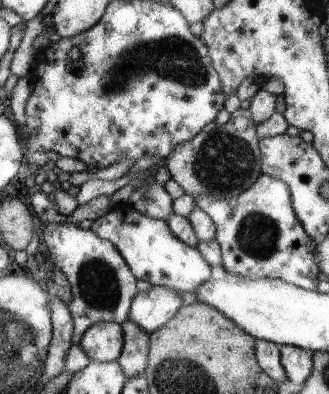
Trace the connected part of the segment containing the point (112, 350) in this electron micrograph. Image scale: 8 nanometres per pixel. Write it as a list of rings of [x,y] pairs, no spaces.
[[[115,323],[93,324],[80,340],[81,348],[93,362],[118,360],[124,350],[123,326]]]

